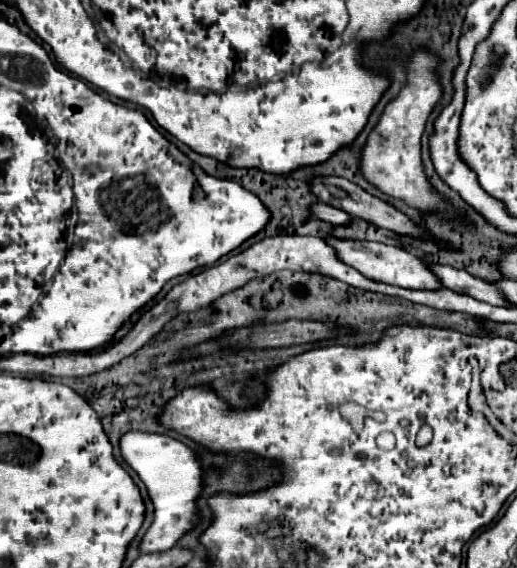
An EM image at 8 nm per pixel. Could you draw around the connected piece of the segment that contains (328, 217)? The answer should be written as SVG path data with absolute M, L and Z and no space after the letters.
M317 203L317 207L313 209L313 213L319 219L323 219L323 221L327 221L331 225L349 225L353 221L353 217L347 215L345 211L339 211L339 209L335 209L331 205L325 205L325 203Z

